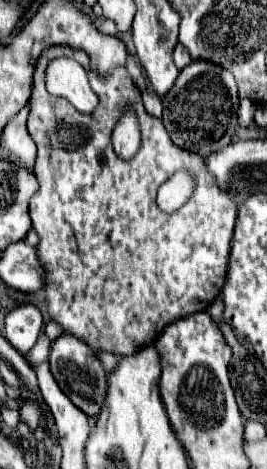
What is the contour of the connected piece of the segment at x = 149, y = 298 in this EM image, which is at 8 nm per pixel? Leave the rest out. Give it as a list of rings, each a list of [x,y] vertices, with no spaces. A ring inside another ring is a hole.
[[[66,45],[48,47],[38,59],[34,73],[28,131],[38,145],[34,173],[40,181],[40,189],[30,199],[30,217],[32,227],[40,237],[38,255],[46,265],[46,303],[50,317],[54,321],[58,319],[66,333],[86,341],[94,351],[134,355],[134,351],[140,347],[152,345],[168,323],[202,311],[202,303],[204,309],[208,309],[210,303],[216,301],[226,279],[230,243],[236,223],[236,203],[228,191],[222,191],[218,183],[214,183],[214,175],[206,171],[204,157],[176,147],[170,141],[162,121],[146,113],[140,91],[134,87],[130,75],[126,75],[126,79],[116,79],[116,71],[112,71],[108,77],[100,77],[90,71],[90,57],[86,51]],[[58,57],[70,57],[90,73],[90,87],[100,101],[94,113],[80,113],[64,99],[52,97],[46,91],[46,67]],[[128,105],[136,113],[142,139],[140,151],[130,161],[124,161],[112,149],[112,131]],[[182,167],[188,167],[196,173],[198,187],[192,199],[188,199],[180,209],[174,213],[164,213],[156,205],[156,191],[174,171]],[[76,239],[96,239],[96,245],[82,247]]]

